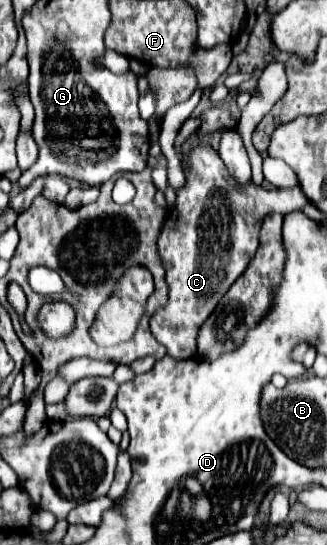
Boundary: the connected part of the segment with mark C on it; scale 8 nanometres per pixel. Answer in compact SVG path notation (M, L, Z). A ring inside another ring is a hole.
M207 145L193 149L187 159L191 165L191 171L185 175L187 183L177 191L177 205L169 211L157 241L169 287L169 301L165 307L157 309L149 321L153 337L173 359L189 359L195 355L195 339L201 325L235 279L247 269L251 255L255 255L255 247L259 245L259 219L273 211L301 211L309 203L301 187L273 191L253 183L235 187L223 161ZM215 251L217 267L211 267Z

